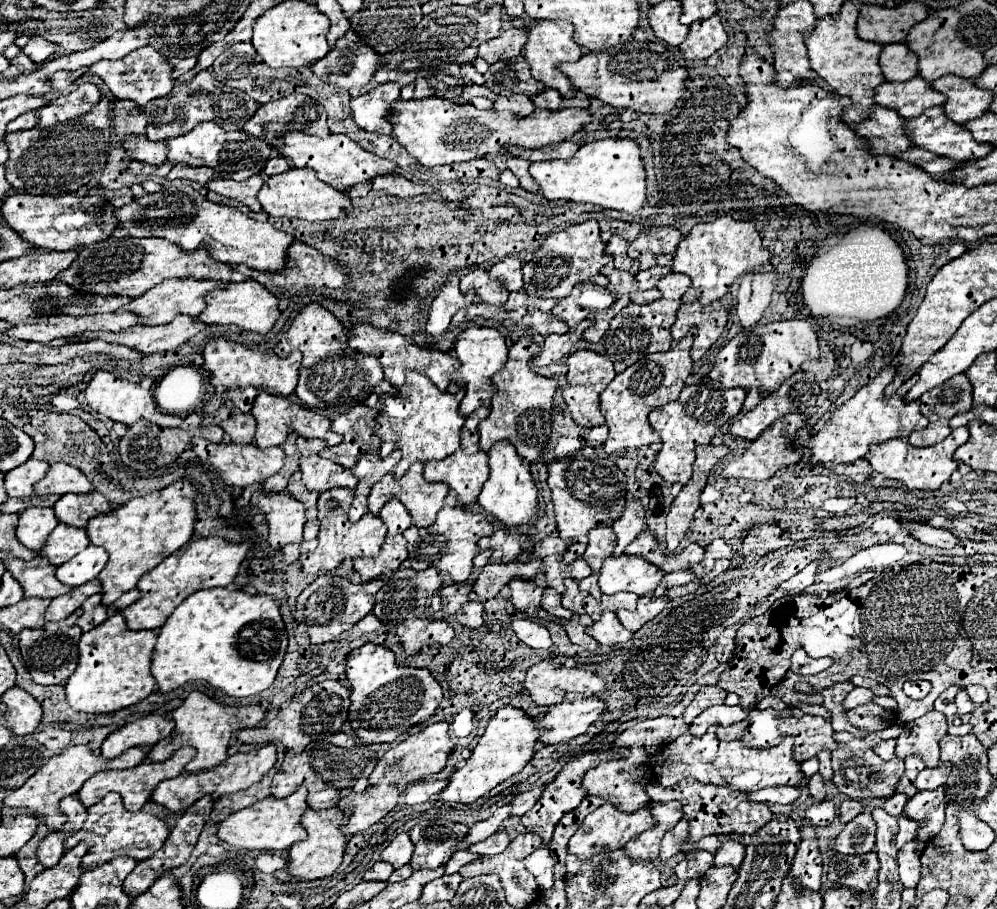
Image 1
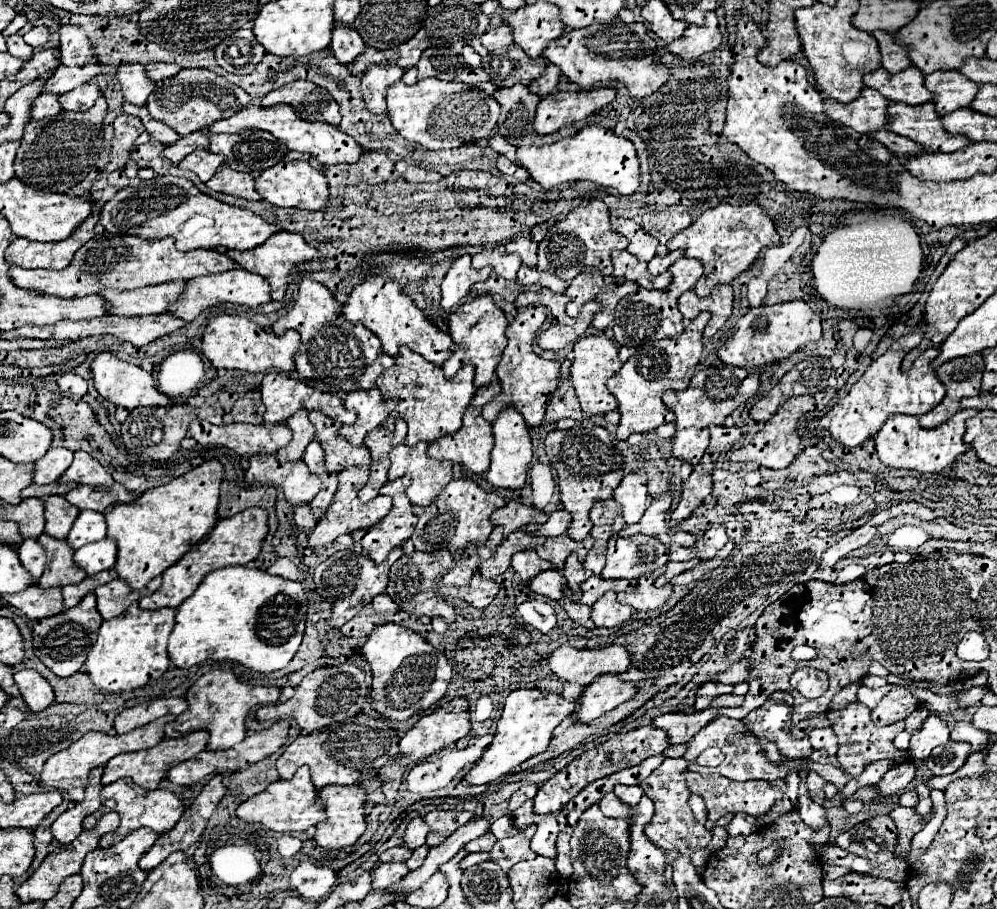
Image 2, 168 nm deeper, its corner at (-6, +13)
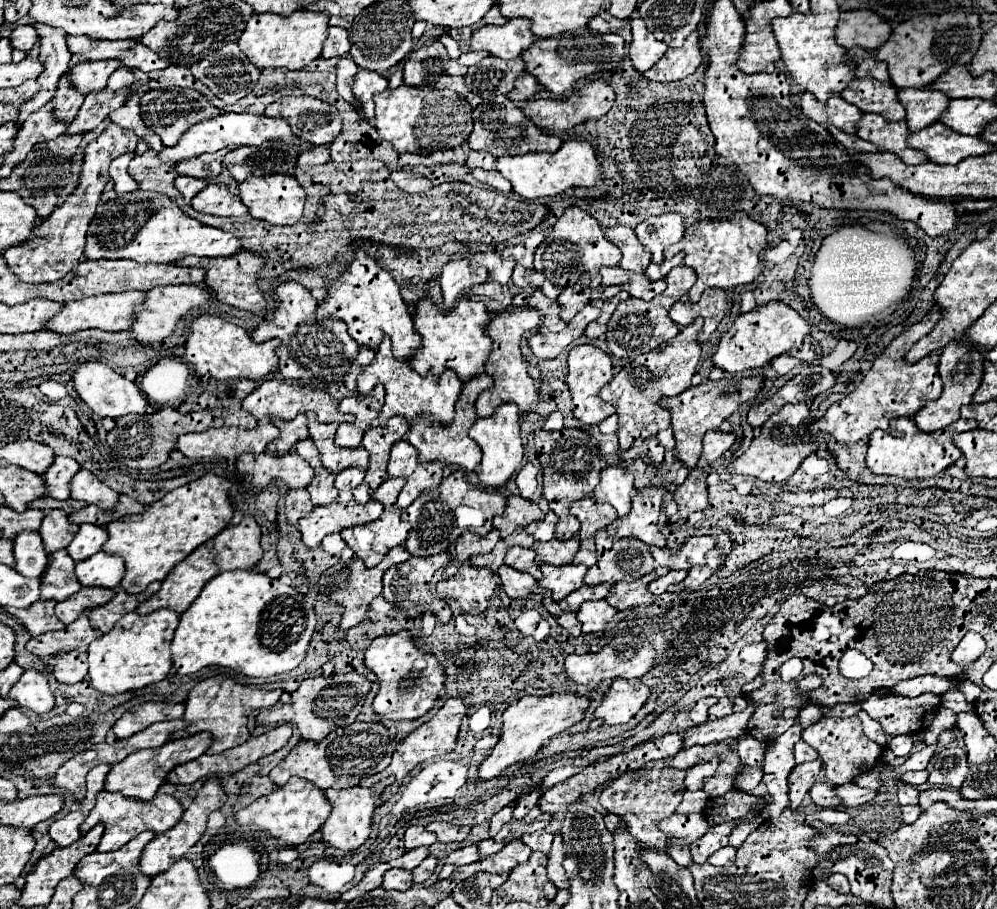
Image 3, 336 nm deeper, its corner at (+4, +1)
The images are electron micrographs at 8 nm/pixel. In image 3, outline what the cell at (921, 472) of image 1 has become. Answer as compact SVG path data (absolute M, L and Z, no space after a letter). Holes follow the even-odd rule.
M907 417L895 419L887 431L883 431L883 429L873 431L873 435L869 439L869 451L867 451L865 463L877 475L893 475L893 477L901 477L901 479L933 477L939 471L953 465L961 457L961 451L959 451L959 447L955 447L951 437L955 433L967 431L969 425L977 425L977 421L959 419L959 421L951 423L951 427L947 427L945 431L923 433L923 431L915 429L915 423L911 419L907 419Z

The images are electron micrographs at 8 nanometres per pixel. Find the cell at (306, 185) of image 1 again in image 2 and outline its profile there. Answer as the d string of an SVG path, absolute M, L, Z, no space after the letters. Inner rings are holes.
M281 161L271 169L265 169L257 179L255 179L257 193L277 205L277 207L295 207L295 209L307 209L307 211L319 211L325 207L327 197L329 197L329 185L327 177L309 165L309 161Z

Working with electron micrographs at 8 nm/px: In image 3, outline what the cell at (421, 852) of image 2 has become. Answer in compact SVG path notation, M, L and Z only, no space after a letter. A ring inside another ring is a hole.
M429 855L427 859L423 859L423 863L421 863L419 867L413 869L413 881L415 881L415 883L423 883L423 881L427 881L427 879L433 875L437 863L439 863L439 861L437 861L433 855Z

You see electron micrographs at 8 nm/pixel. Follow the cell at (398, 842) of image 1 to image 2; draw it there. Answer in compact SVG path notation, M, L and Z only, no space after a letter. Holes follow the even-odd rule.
M415 817L411 819L409 827L407 827L407 833L405 833L405 845L409 849L417 849L421 845L425 845L425 837L429 833L429 825L423 821L423 817Z

